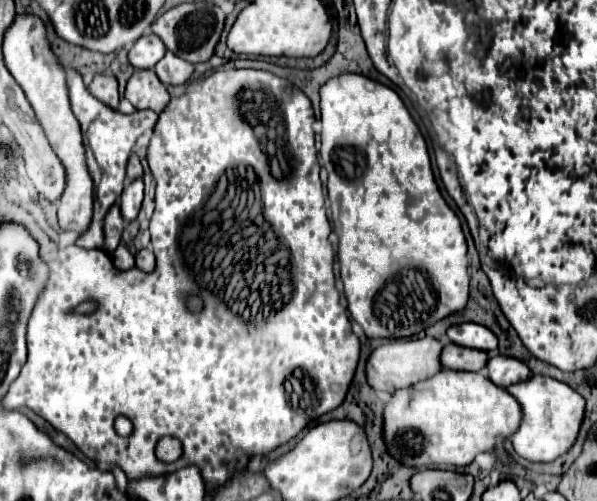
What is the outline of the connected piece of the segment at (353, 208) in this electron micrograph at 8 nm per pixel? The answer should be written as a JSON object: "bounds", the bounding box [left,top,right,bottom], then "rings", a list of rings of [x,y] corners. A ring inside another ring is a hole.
{"bounds":[320,74,468,338],"rings":[[[344,74],[344,76],[336,76],[332,80],[328,80],[328,84],[324,84],[320,88],[320,110],[322,110],[322,148],[320,148],[320,158],[324,168],[328,170],[328,196],[330,196],[330,210],[332,210],[332,218],[334,218],[334,230],[338,234],[340,246],[338,246],[338,260],[340,260],[340,276],[344,282],[344,294],[348,300],[348,310],[352,314],[352,318],[364,328],[368,338],[406,338],[406,336],[416,336],[418,332],[426,330],[428,326],[436,324],[438,320],[460,312],[460,308],[466,306],[468,302],[468,260],[466,260],[466,238],[460,226],[460,220],[456,216],[456,212],[446,204],[446,200],[442,198],[434,174],[432,174],[432,166],[430,166],[430,156],[428,156],[428,146],[424,136],[420,134],[416,122],[412,120],[410,112],[406,110],[404,102],[400,100],[400,96],[380,84],[374,82],[366,76],[360,74]]]}

